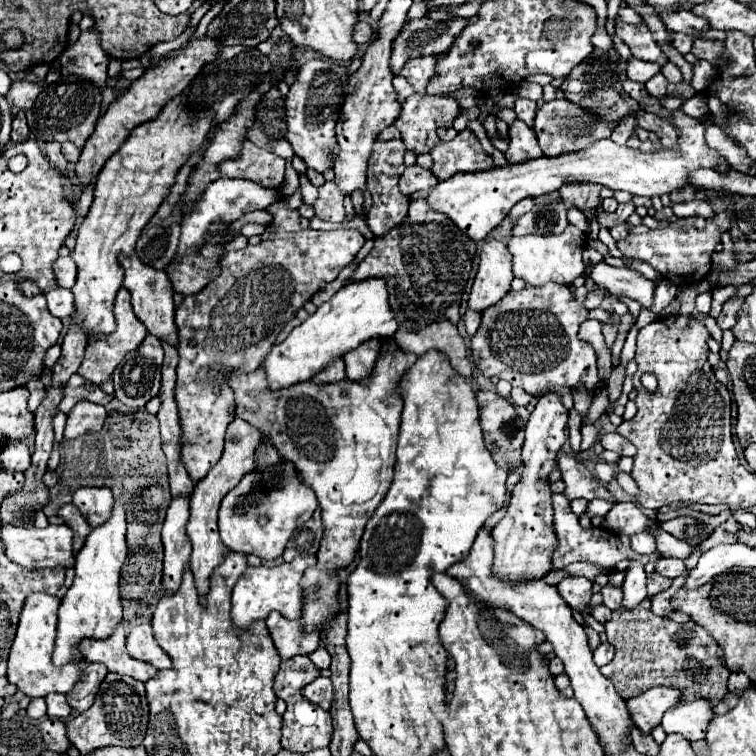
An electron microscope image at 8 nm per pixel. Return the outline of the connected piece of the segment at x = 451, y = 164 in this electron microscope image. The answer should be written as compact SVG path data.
M464 129L450 141L440 141L430 149L432 155L432 173L438 179L450 179L456 173L488 171L494 167L494 157L488 155L478 137Z

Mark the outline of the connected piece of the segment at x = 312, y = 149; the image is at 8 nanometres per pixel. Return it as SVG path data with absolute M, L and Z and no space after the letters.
M320 57L306 61L300 65L296 73L296 81L290 85L288 99L286 99L286 123L288 133L286 139L292 143L292 149L298 157L306 161L308 167L316 169L318 173L324 173L332 165L334 145L336 145L336 121L338 113L342 111L344 99L348 95L348 69L340 65L334 59Z

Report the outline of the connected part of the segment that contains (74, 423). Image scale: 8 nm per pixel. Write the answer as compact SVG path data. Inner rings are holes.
M80 401L72 407L68 413L68 423L64 429L66 439L76 439L86 433L100 431L106 419L106 409L102 405L90 403L90 401Z

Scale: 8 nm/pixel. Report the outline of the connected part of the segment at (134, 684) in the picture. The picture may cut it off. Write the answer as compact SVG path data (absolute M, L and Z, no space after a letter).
M108 673L100 683L100 691L90 709L66 723L66 735L70 743L80 751L80 755L92 753L94 749L108 745L138 747L144 741L148 727L148 701L144 693L144 683L126 675Z

